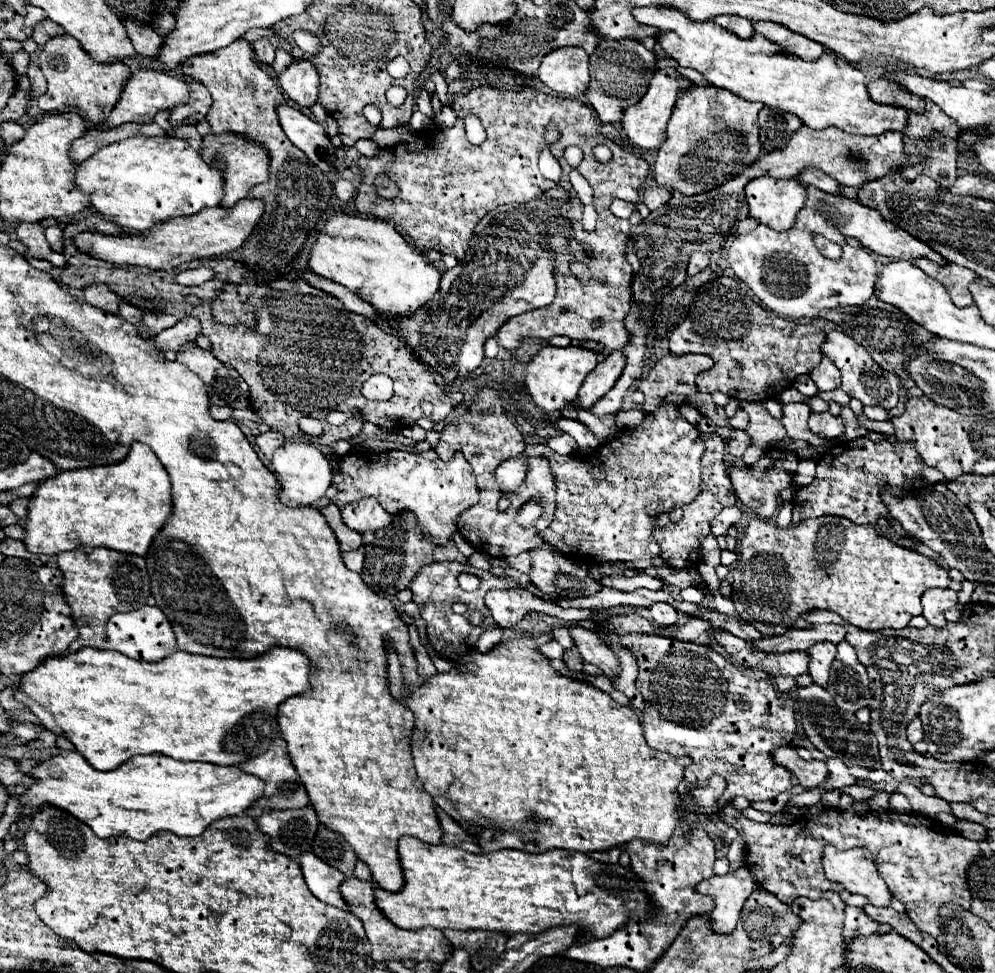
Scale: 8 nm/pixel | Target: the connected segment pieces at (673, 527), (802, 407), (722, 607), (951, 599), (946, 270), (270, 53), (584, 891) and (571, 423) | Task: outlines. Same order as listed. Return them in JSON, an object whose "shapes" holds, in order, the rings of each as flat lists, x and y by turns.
{"shapes":[[[701,434,705,440,705,456,703,456,703,482,701,482,701,494,693,504,687,504,683,508,683,520,677,524,669,524,665,528,655,528,655,540,661,546,661,558,673,566,673,568,691,568,697,566,699,562,699,536,709,534,709,524,711,520,725,508,733,506,737,502,733,486,729,476,725,474,725,464,723,464,723,454,725,454,725,444,717,434]],[[783,404,783,426,789,438,795,440,805,440,809,444,822,448,825,452,829,451,829,443,825,440,817,440,813,434,809,434,809,414,811,408,807,404]],[[715,592,713,596,711,596,711,600,715,602,715,608,717,608,717,612,723,612,723,614,729,614,729,616,733,616,733,618,737,618,739,622,743,622,739,616,737,616,737,612,735,612,735,606,733,606,733,602,731,600,727,600,727,598,723,598,719,592]],[[945,588,945,590,925,590,923,592,923,616,931,626,945,626,945,612,957,606,957,592]],[[925,258,915,260,915,266,921,268,927,276,939,280,947,288,947,292,949,292,955,306,967,308,967,306,973,304,973,298,969,294,969,284,973,280,977,280,977,276,973,272,969,272,967,268,961,268,957,264,937,266,937,264,933,264,933,262,925,260]],[[267,40,253,42,253,52,255,52,255,60,259,64,273,64,273,60,275,60,275,48]],[[401,836,399,838,399,862,403,868,405,884,399,892,387,892,373,886,377,908,391,920,397,928,415,930,423,926,433,928,453,928,453,930,495,930,505,934,539,934,553,926,577,924,581,926,583,940,605,938,619,930,631,914,639,918,651,916,649,898,645,898,643,880,633,876,633,870,619,864,601,864,591,860,587,854,571,850,547,850,539,854,529,854,523,850,497,850,487,854,465,852,459,846,449,844,427,844,419,838]],[[559,418,553,422,553,426,561,432,567,432,571,434,575,440,577,440,577,446,579,446,579,452,583,454,589,454,593,452,597,446,599,446,599,440,589,432,589,428,585,428,581,422,575,422,575,420,567,420,567,418]]]}

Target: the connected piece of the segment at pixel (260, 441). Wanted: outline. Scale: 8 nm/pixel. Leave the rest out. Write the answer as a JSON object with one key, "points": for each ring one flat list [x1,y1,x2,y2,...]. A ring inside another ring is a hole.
{"points":[[269,430,269,432,259,434,255,438,255,444,265,454,265,458,271,458,271,454,275,452,275,448,279,448,283,442,285,442,285,438,281,436,281,432,275,432,275,430]]}

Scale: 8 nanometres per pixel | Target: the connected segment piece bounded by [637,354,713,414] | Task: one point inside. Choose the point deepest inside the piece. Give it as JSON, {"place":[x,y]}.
{"place":[673,374]}

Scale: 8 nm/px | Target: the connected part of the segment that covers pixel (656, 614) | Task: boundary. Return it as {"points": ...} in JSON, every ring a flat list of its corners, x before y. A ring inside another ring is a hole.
{"points":[[653,604,651,608,649,608,649,612,651,612,651,618,653,618,653,622,657,624,657,626,661,626,661,628,669,628,669,626,677,626,679,624,679,614,677,614,677,610,673,608,673,606,669,606,669,604]]}

